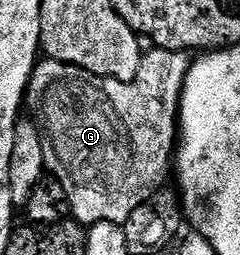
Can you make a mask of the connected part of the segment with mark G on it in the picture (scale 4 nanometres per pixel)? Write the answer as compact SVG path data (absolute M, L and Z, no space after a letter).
M155 47L144 54L135 82L122 83L56 59L43 57L36 62L35 72L27 83L25 107L36 115L34 118L45 132L50 147L45 167L53 178L61 181L69 197L74 222L121 225L137 205L149 201L149 197L166 184L163 182L172 174L177 150L179 97L183 93L183 78L191 64L188 52Z

